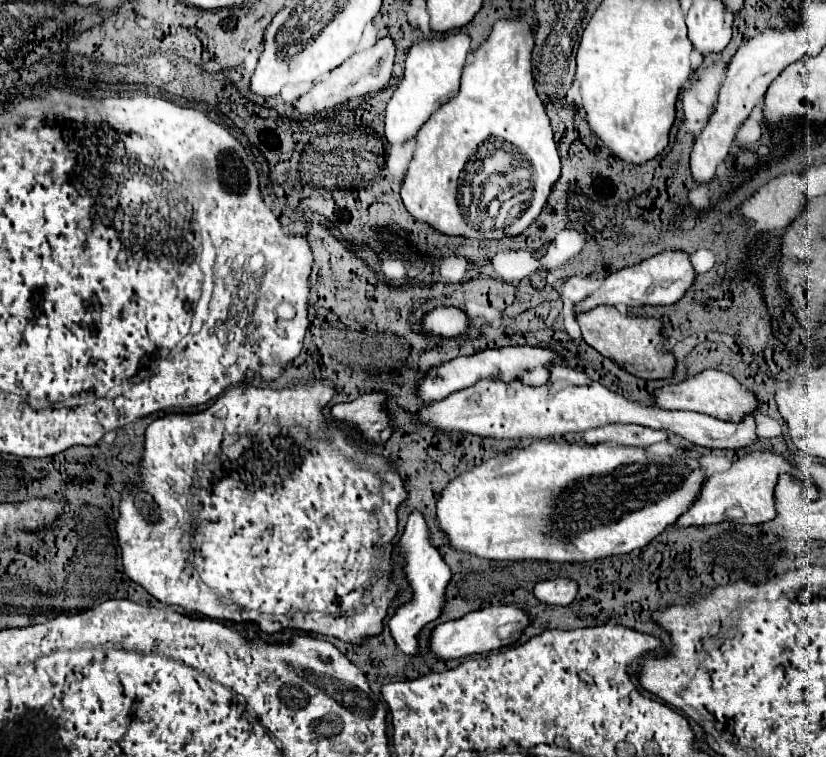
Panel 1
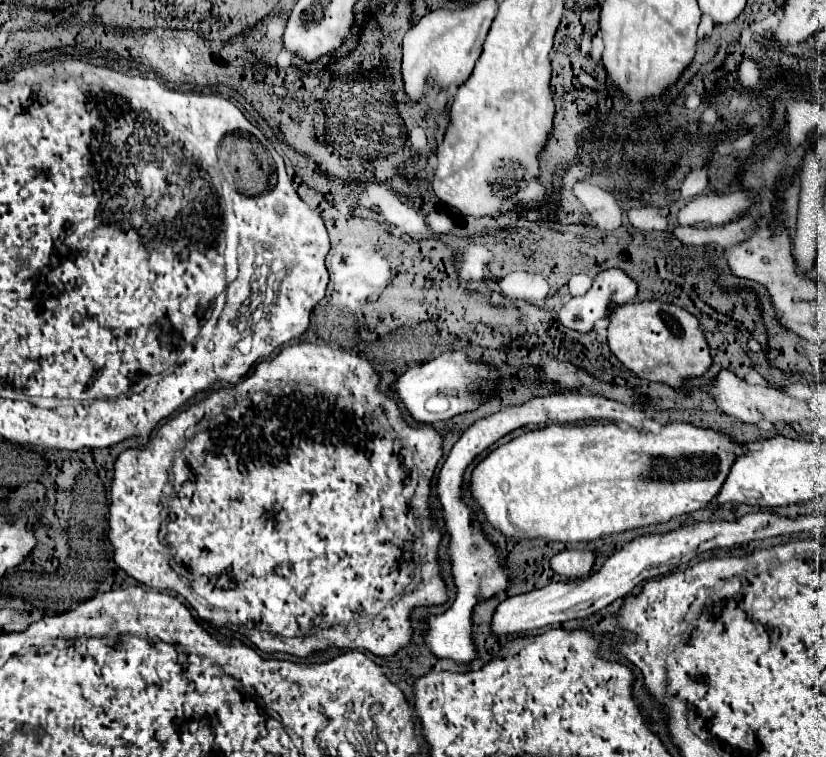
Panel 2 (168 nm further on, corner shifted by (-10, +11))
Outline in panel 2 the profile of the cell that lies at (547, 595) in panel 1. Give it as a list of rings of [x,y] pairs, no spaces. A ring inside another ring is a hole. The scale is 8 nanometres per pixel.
[[[562,551],[552,557],[550,567],[560,577],[572,581],[588,577],[592,571],[592,563],[594,563],[594,553],[590,551]]]

